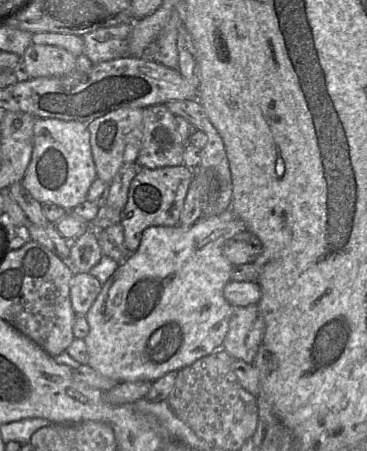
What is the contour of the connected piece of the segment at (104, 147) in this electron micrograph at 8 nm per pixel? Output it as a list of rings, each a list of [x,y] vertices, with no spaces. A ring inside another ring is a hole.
[[[122,108],[95,119],[88,125],[90,144],[97,175],[110,184],[121,167],[137,163],[143,137],[143,111],[137,108]]]

